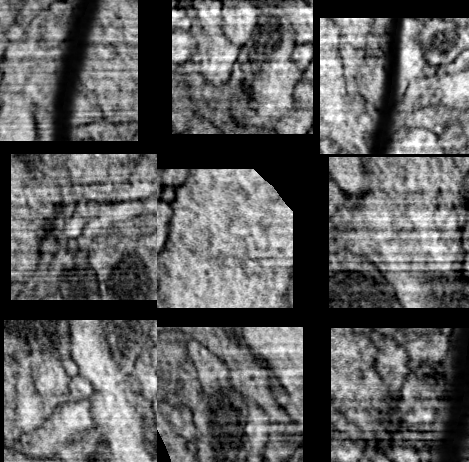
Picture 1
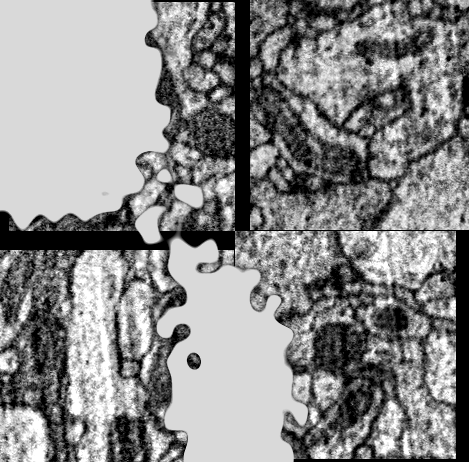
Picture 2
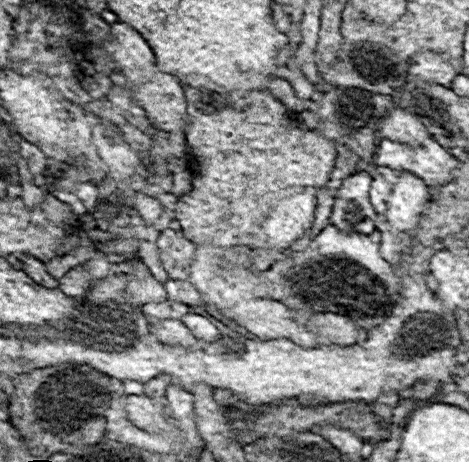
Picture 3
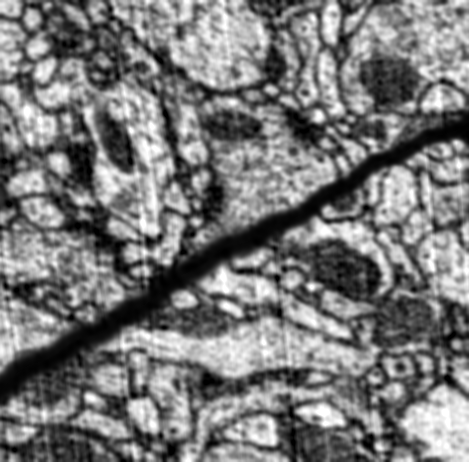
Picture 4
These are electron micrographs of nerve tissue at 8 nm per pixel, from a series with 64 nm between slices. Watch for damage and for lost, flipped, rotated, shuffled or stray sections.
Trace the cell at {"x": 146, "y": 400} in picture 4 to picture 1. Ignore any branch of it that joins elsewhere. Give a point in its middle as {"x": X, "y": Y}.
{"x": 29, "y": 414}

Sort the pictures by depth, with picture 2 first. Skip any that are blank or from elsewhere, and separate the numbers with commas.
2, 3, 1, 4

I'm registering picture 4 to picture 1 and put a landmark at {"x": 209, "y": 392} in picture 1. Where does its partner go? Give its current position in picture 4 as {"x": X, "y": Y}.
{"x": 277, "y": 444}

